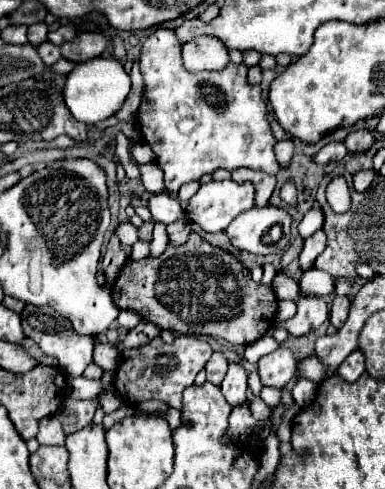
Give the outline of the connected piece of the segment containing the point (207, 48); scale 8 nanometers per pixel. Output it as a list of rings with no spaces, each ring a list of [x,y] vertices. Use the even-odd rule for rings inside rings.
[[[196,36],[194,40],[182,44],[182,62],[190,72],[220,70],[228,64],[228,50],[220,40],[212,36]]]

